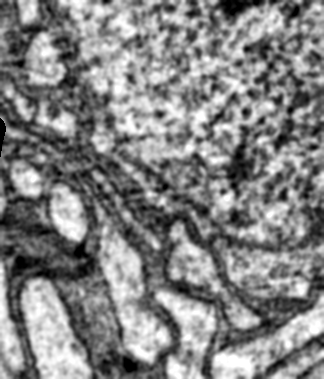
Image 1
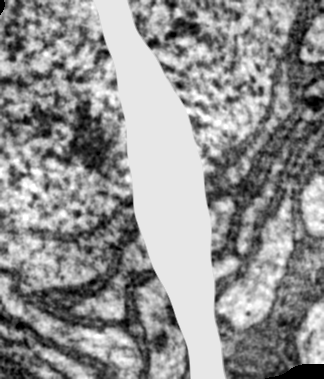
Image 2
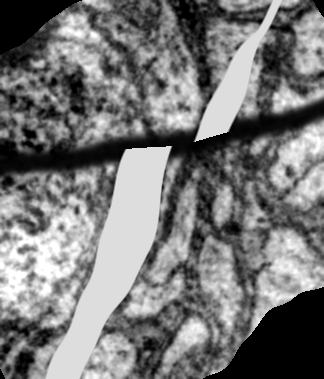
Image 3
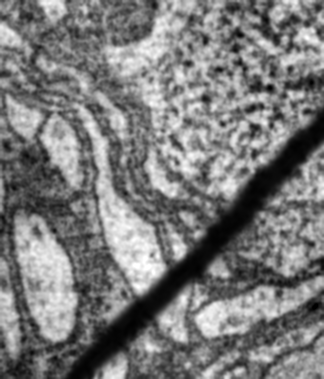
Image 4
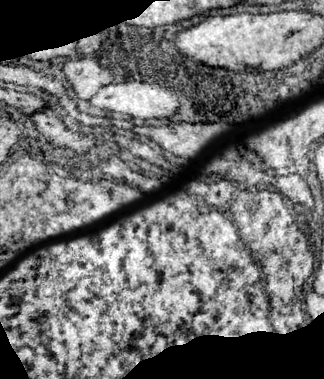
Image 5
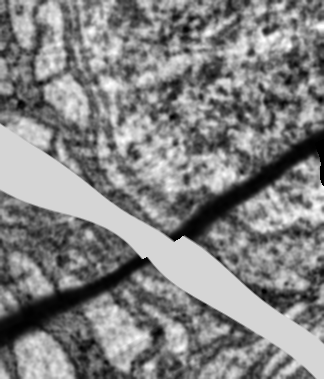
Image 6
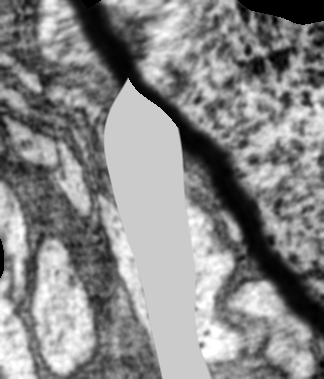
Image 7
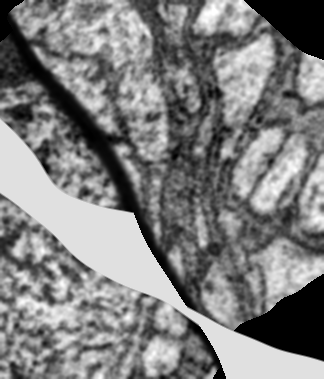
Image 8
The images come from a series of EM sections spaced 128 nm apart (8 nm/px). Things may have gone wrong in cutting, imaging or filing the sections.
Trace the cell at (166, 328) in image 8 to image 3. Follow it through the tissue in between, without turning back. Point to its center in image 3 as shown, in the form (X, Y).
(168, 258)

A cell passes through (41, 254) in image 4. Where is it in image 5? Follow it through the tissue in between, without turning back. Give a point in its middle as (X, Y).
(240, 42)

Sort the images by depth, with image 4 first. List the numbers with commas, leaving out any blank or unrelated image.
4, 7, 5, 1, 2, 6, 8, 3

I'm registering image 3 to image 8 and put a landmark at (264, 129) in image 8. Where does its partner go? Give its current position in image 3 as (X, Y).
(292, 151)

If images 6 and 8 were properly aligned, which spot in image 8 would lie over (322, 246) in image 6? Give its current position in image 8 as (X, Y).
(45, 28)

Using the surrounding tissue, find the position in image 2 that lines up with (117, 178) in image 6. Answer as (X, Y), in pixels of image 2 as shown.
(273, 129)

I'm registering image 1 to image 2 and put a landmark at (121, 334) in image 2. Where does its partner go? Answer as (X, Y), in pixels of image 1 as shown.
(237, 356)

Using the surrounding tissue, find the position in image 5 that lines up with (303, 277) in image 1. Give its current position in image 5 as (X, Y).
(296, 268)

